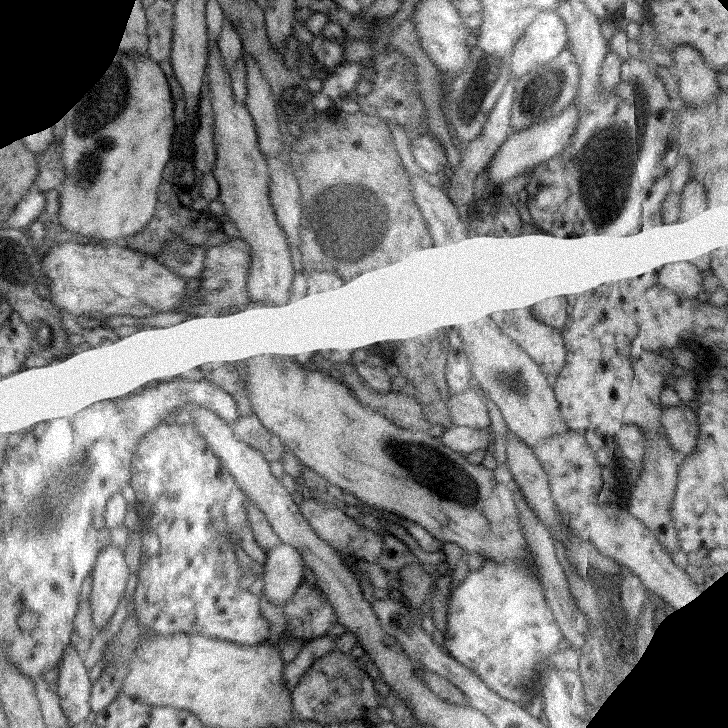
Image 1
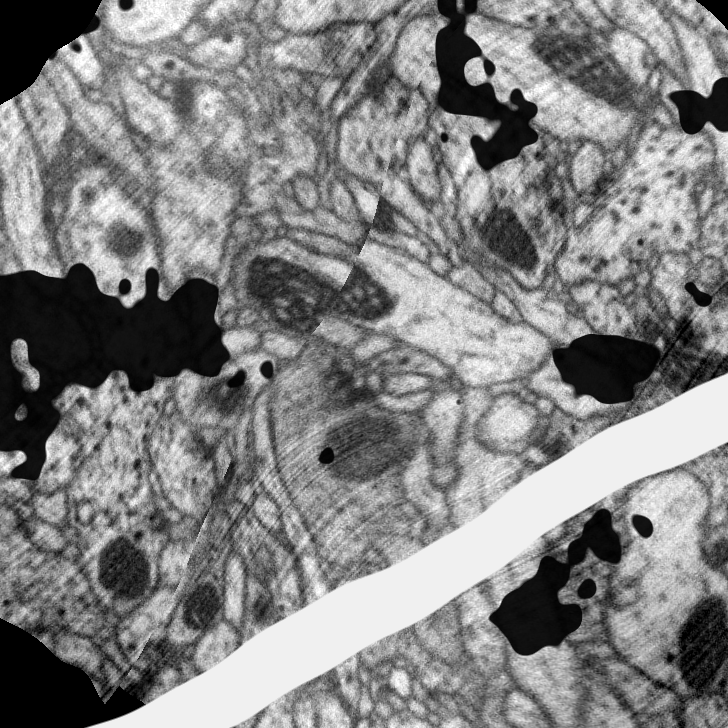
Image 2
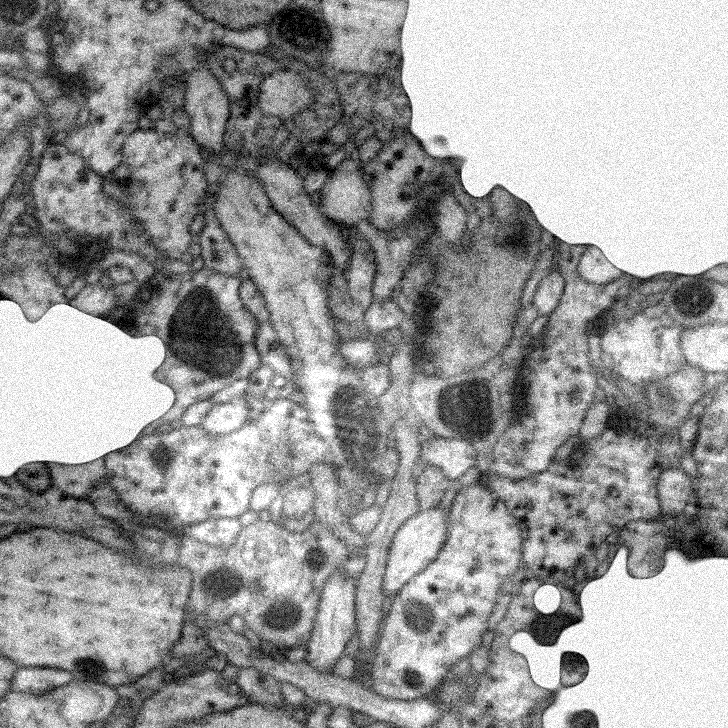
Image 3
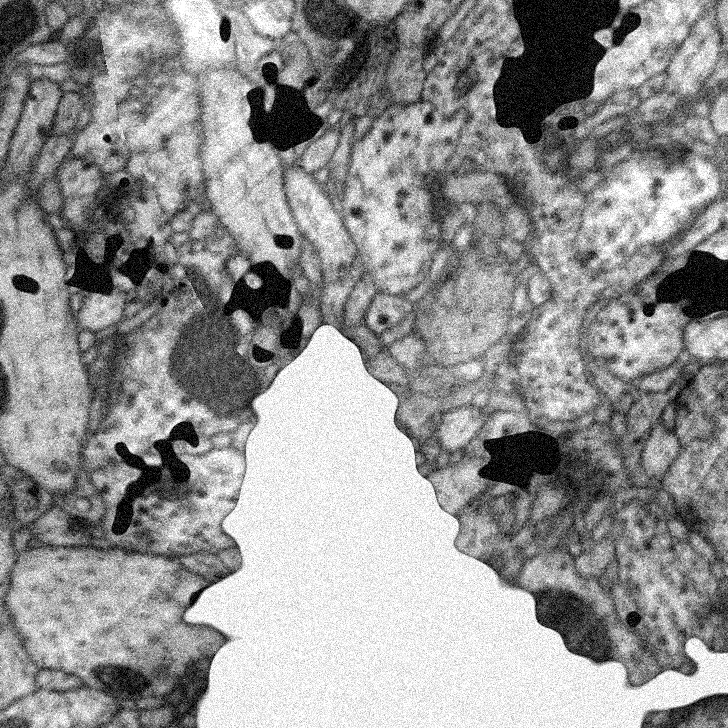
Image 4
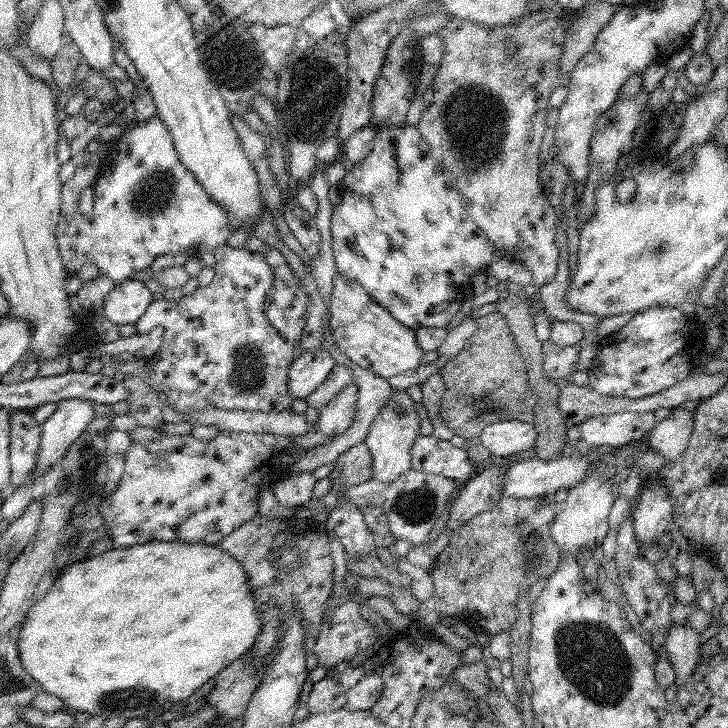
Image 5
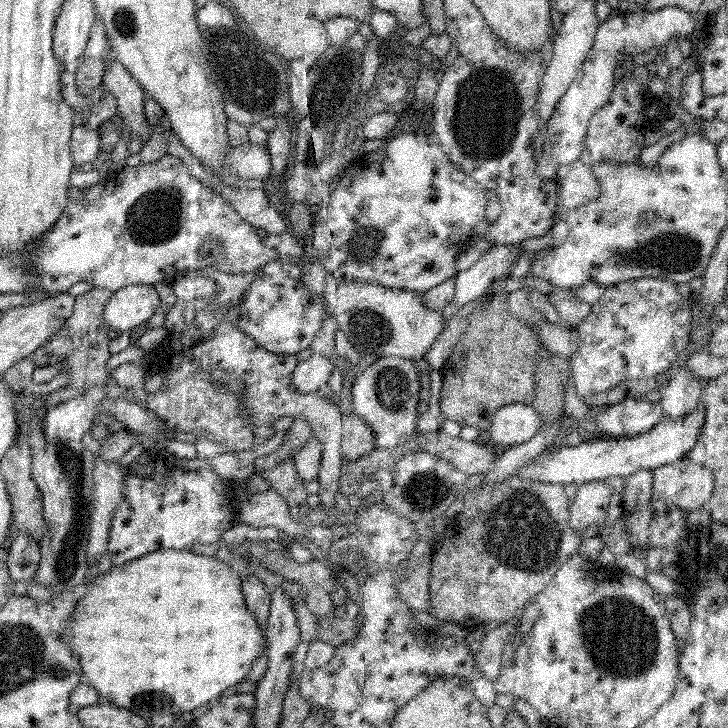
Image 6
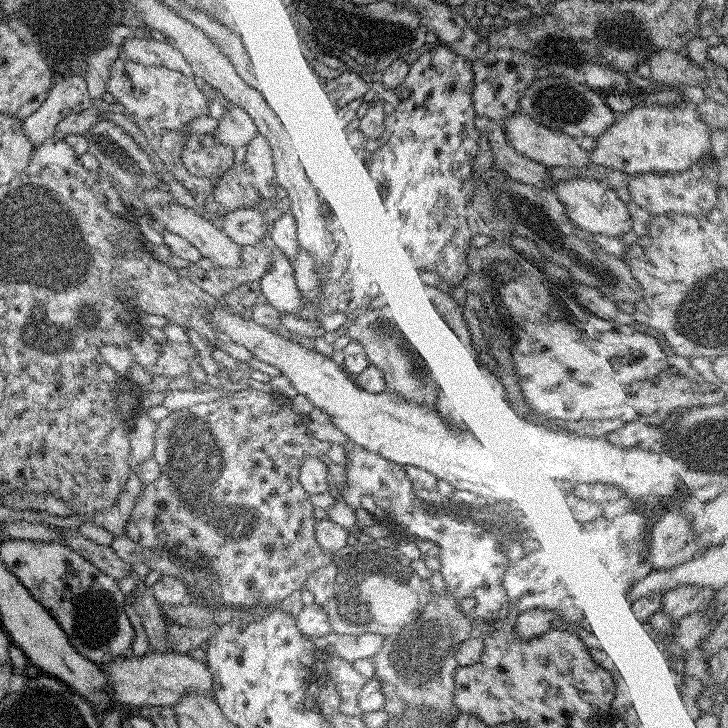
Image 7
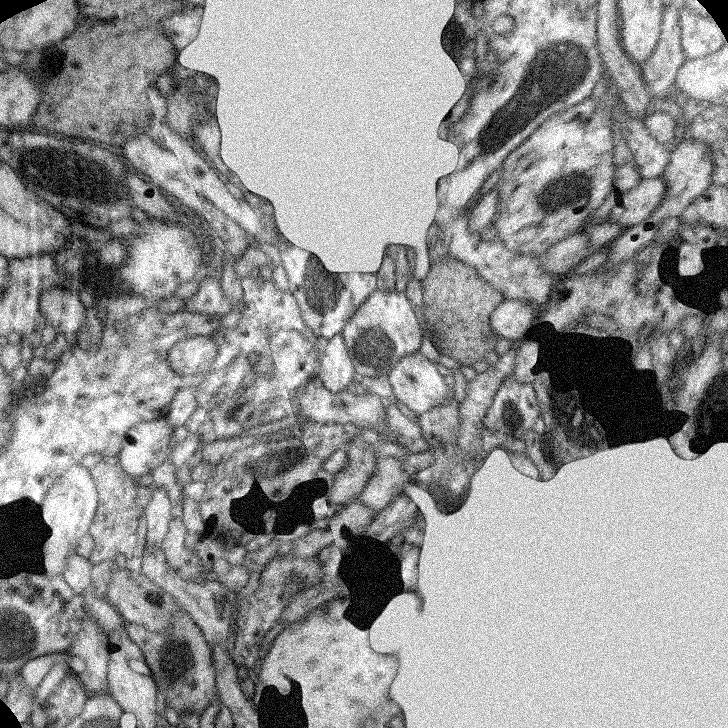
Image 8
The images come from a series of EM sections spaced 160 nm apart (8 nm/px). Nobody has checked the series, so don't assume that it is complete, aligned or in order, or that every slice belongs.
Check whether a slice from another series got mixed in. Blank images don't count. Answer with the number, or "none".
7

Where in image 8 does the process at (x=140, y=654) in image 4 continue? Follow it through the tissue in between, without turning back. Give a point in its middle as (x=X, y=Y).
(x=339, y=686)

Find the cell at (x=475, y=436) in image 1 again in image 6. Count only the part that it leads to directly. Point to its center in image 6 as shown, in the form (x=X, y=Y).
(x=512, y=425)

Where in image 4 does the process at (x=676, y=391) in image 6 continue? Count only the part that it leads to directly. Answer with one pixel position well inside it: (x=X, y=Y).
(x=662, y=448)

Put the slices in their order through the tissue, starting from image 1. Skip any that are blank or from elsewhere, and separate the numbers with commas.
1, 2, 3, 4, 5, 6, 8

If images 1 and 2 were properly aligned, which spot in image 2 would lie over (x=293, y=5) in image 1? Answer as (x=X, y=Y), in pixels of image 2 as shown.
(x=440, y=715)

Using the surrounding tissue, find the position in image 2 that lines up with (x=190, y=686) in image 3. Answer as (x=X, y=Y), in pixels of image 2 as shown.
(x=232, y=6)

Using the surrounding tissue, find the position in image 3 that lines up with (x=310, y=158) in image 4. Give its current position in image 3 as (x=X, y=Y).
(x=309, y=183)

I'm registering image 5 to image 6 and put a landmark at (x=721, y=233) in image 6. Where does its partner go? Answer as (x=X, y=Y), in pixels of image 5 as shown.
(x=722, y=270)

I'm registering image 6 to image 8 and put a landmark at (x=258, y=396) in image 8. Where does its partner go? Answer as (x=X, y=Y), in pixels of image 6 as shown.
(x=249, y=315)

